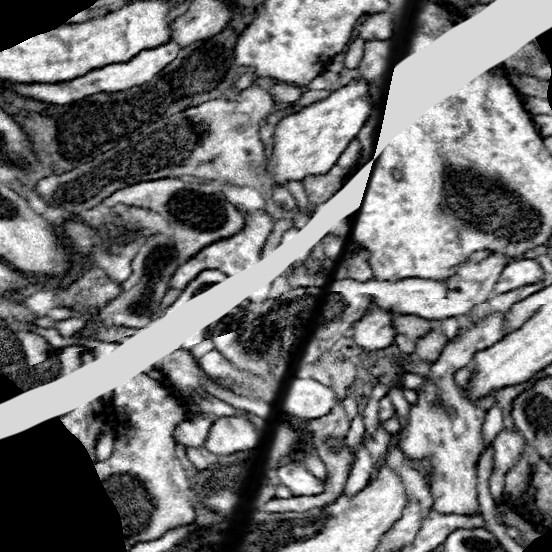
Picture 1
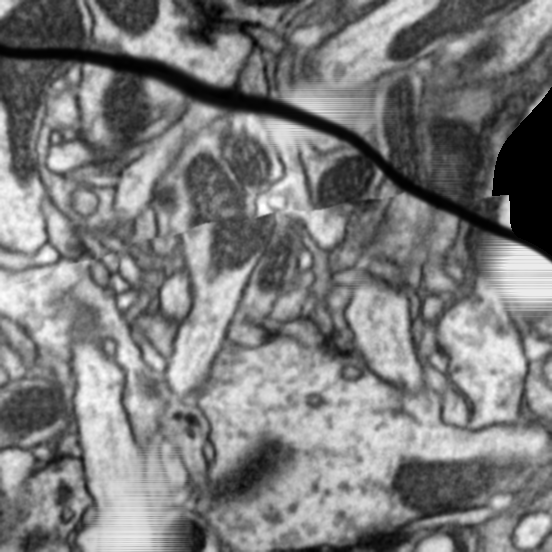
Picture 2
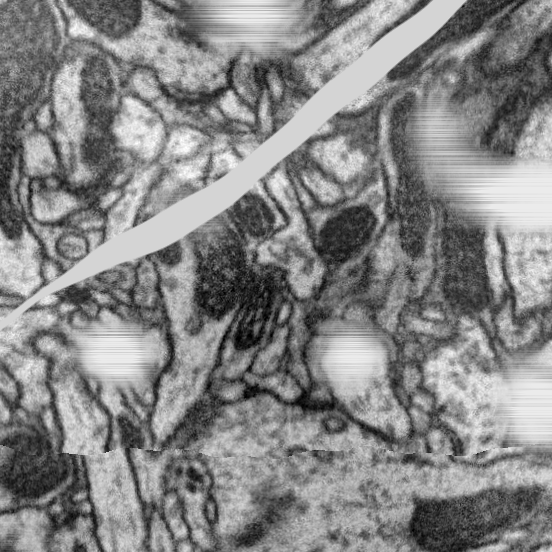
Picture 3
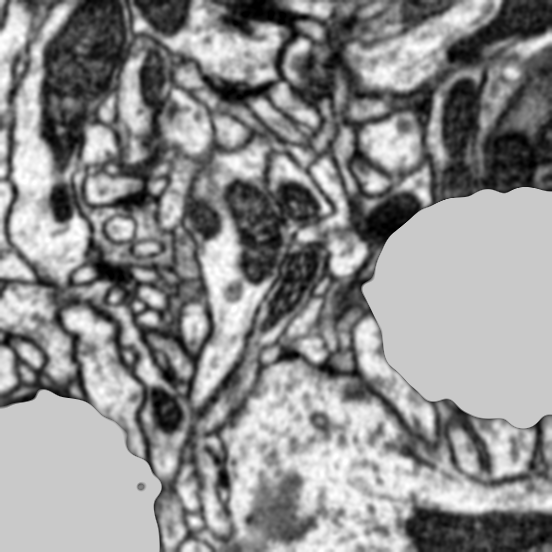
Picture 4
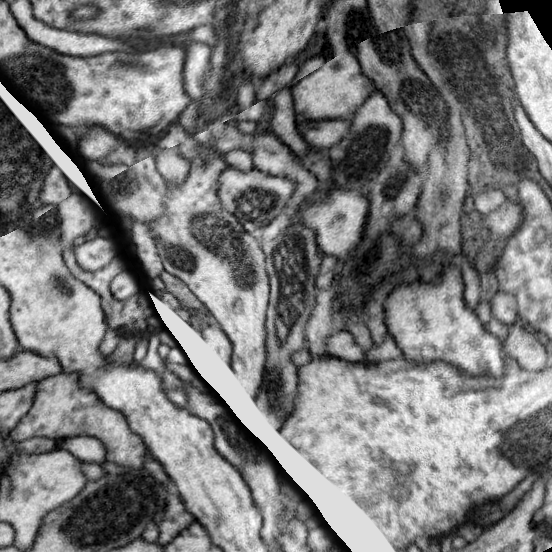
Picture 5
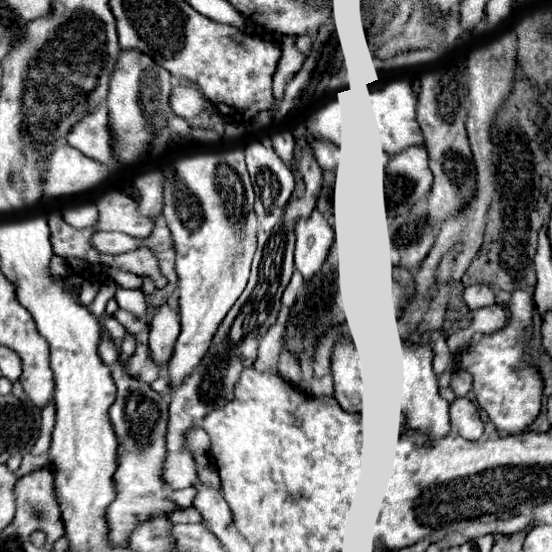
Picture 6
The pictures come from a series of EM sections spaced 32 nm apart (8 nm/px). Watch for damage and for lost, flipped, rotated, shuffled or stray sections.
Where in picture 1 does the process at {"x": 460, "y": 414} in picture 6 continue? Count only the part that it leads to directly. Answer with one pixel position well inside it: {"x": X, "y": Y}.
{"x": 377, "y": 26}

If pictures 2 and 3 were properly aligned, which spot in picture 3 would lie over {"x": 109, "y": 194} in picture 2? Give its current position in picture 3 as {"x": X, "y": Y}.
{"x": 96, "y": 236}

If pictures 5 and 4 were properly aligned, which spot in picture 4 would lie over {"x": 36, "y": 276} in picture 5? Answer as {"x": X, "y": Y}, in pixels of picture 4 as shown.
{"x": 43, "y": 186}

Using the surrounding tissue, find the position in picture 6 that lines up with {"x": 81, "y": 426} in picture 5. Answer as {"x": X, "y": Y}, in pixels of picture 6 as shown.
{"x": 12, "y": 337}

